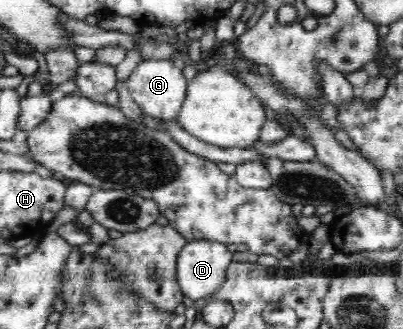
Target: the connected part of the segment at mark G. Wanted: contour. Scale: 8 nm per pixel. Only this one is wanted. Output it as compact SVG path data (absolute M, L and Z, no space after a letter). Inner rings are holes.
M143 59L131 71L126 83L131 91L133 100L141 107L143 114L148 114L152 118L158 118L160 121L165 122L178 118L188 90L188 82L181 68L175 66L172 59Z

